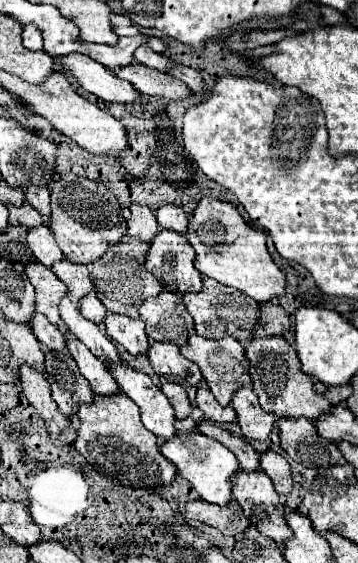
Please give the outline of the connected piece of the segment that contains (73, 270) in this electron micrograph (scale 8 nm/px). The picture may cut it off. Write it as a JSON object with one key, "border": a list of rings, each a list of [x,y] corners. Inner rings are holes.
{"border":[[[63,259],[53,265],[53,273],[67,285],[69,293],[77,299],[85,297],[87,293],[91,293],[95,289],[87,265],[75,265],[75,263]]]}

